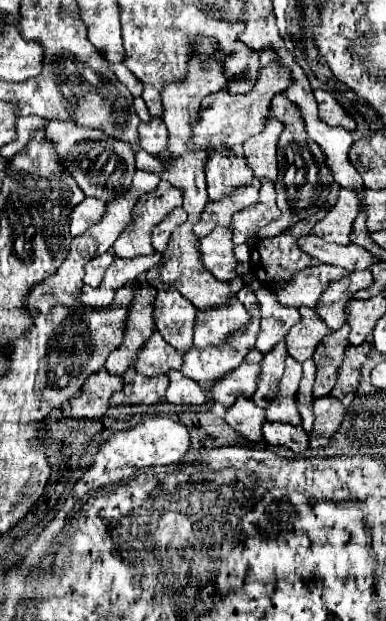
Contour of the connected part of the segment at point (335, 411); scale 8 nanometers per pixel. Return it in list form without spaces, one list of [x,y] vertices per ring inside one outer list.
[[[333,396],[317,398],[313,404],[313,410],[315,410],[315,426],[311,434],[313,436],[311,450],[319,450],[319,448],[325,448],[327,442],[337,434],[347,410]]]

